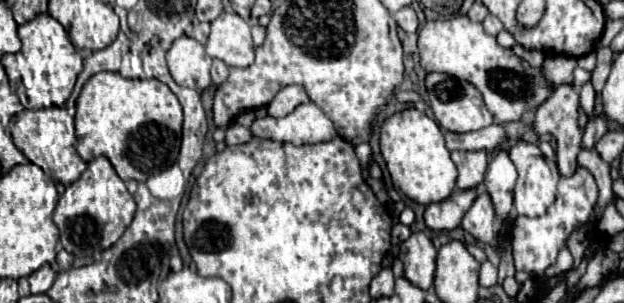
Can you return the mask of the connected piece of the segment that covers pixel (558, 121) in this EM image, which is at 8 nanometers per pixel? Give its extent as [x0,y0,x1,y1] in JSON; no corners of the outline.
[534,86,582,176]

